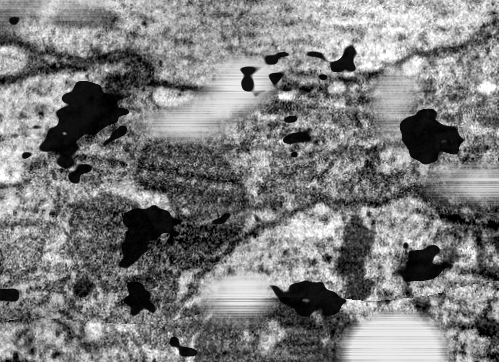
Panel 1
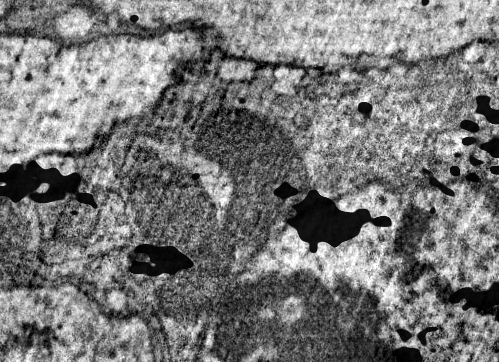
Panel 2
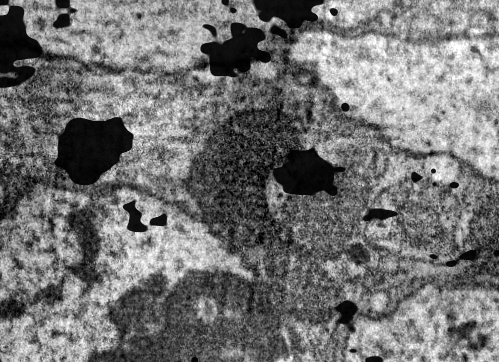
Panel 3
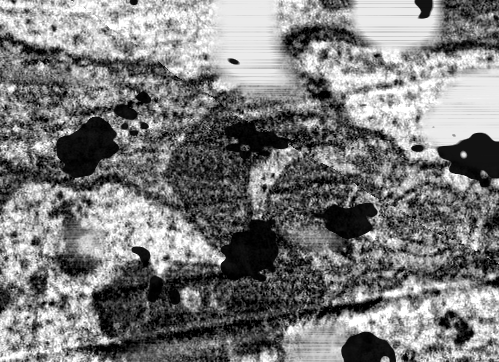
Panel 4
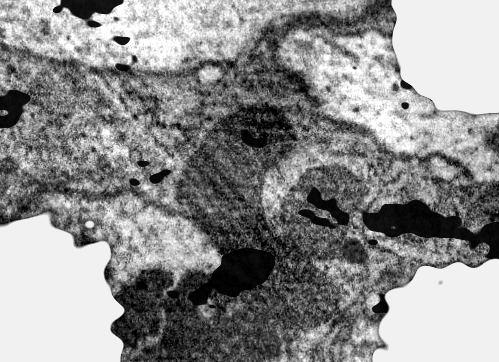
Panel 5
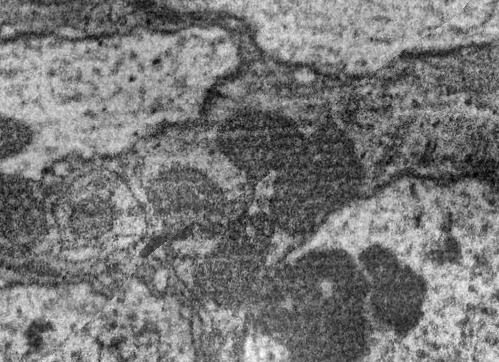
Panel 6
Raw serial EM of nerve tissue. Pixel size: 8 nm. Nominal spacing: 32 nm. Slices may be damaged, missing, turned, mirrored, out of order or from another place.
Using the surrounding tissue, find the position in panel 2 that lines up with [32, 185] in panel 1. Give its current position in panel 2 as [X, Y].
[90, 152]

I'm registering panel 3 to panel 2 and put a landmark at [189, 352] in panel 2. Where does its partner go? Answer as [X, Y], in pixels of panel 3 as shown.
[309, 352]

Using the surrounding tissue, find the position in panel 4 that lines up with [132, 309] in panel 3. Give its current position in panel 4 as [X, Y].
[117, 300]

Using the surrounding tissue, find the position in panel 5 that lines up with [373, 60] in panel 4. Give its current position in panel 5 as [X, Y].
[358, 51]

